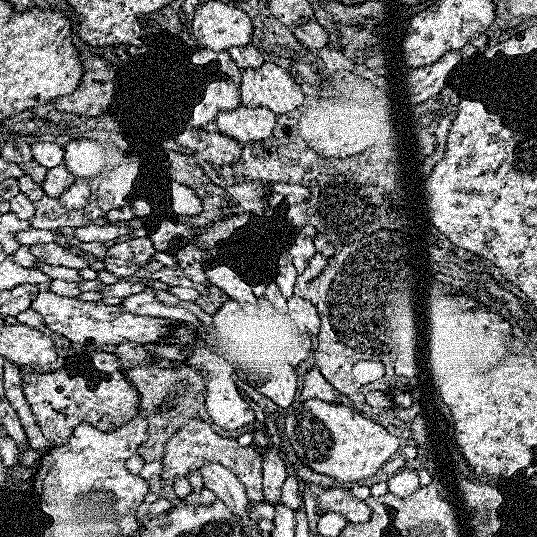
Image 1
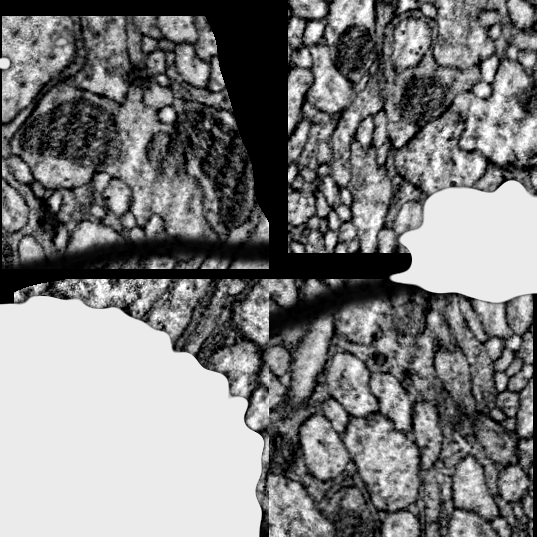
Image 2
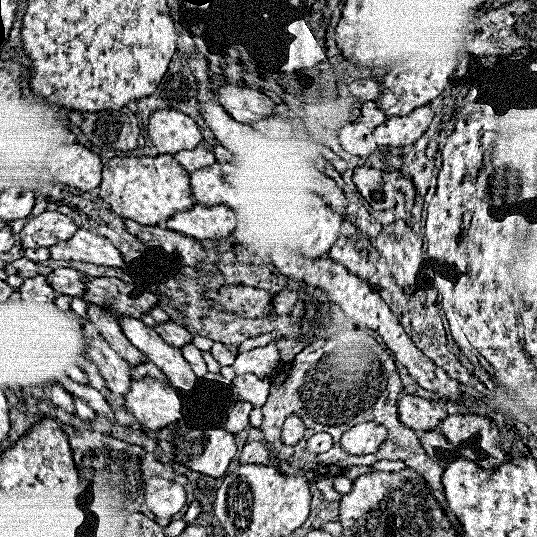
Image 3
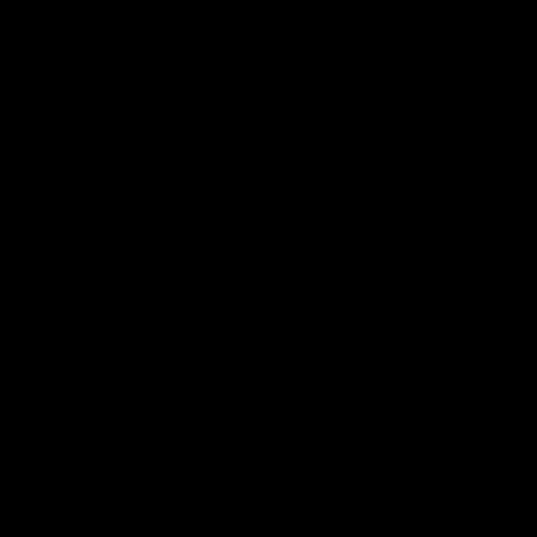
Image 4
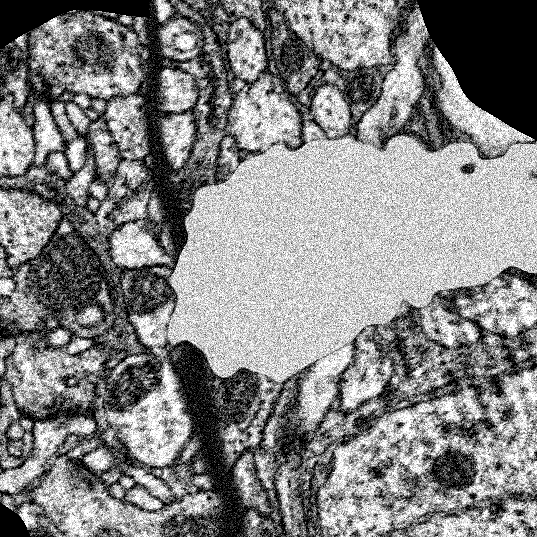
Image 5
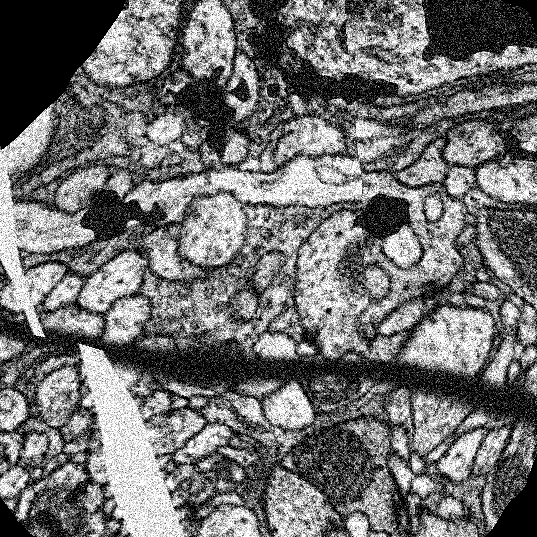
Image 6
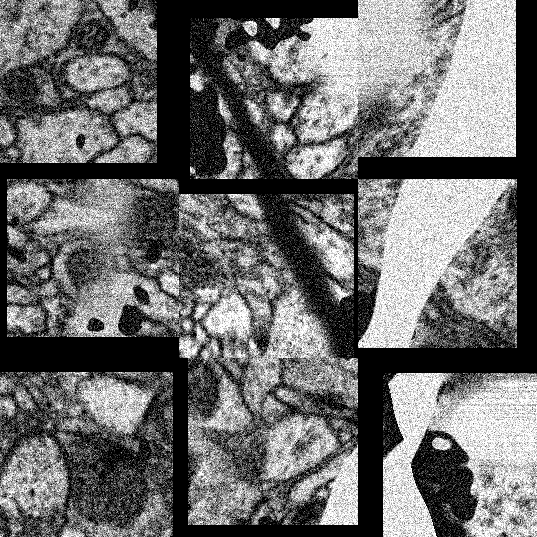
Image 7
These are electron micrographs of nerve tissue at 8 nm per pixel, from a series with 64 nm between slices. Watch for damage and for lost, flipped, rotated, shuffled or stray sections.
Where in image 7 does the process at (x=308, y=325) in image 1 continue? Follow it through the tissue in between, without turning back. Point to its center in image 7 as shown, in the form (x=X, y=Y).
(x=235, y=356)

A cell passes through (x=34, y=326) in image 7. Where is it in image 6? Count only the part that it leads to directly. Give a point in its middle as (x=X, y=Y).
(x=204, y=442)

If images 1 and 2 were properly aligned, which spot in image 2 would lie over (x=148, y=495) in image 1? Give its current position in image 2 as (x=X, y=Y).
(x=510, y=61)

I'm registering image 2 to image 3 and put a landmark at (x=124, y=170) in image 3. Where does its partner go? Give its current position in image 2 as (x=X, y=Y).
(x=381, y=488)

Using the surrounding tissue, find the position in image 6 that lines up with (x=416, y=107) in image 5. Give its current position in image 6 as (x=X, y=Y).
(x=27, y=202)

